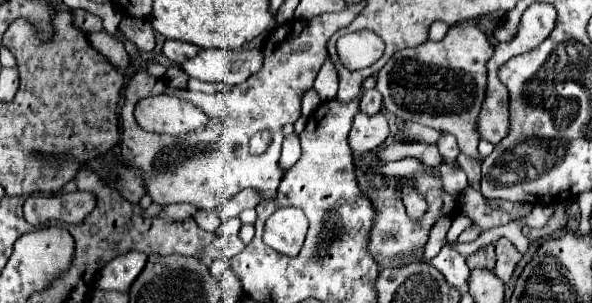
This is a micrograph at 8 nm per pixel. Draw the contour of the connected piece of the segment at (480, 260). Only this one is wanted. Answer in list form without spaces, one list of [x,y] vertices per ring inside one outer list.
[[[486,245],[484,249],[478,249],[476,253],[466,257],[466,263],[470,269],[494,269],[496,263],[496,253],[494,253],[494,245]]]

